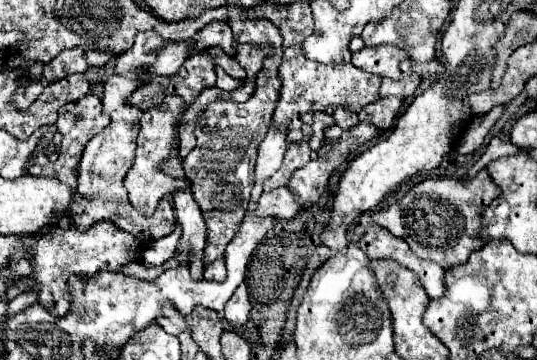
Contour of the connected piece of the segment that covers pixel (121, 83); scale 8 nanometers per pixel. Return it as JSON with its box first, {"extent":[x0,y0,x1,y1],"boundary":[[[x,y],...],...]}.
{"extent":[70,74,176,242],"boundary":[[[114,74],[104,84],[102,104],[104,104],[104,112],[112,118],[112,122],[104,130],[104,134],[92,138],[84,150],[84,156],[80,162],[80,174],[78,174],[78,192],[70,206],[70,226],[76,228],[78,232],[84,232],[92,224],[96,224],[100,220],[108,220],[108,222],[116,224],[120,230],[130,232],[140,242],[152,242],[152,240],[168,236],[176,226],[176,218],[174,218],[174,210],[168,200],[162,200],[158,204],[156,212],[150,218],[144,218],[138,210],[132,208],[132,204],[128,202],[126,190],[122,186],[126,168],[130,168],[134,162],[138,124],[142,118],[140,108],[126,104],[126,98],[140,86],[140,80],[134,80],[136,76],[140,76],[140,74],[132,74],[128,80],[128,78],[118,78]]]}

